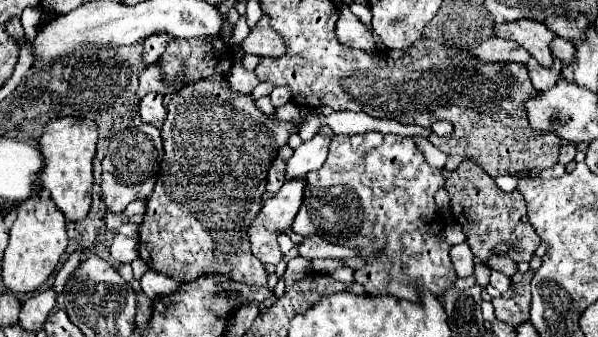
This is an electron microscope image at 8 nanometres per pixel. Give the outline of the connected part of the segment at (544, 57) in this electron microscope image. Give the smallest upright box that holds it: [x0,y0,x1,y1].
[493,19,555,67]

